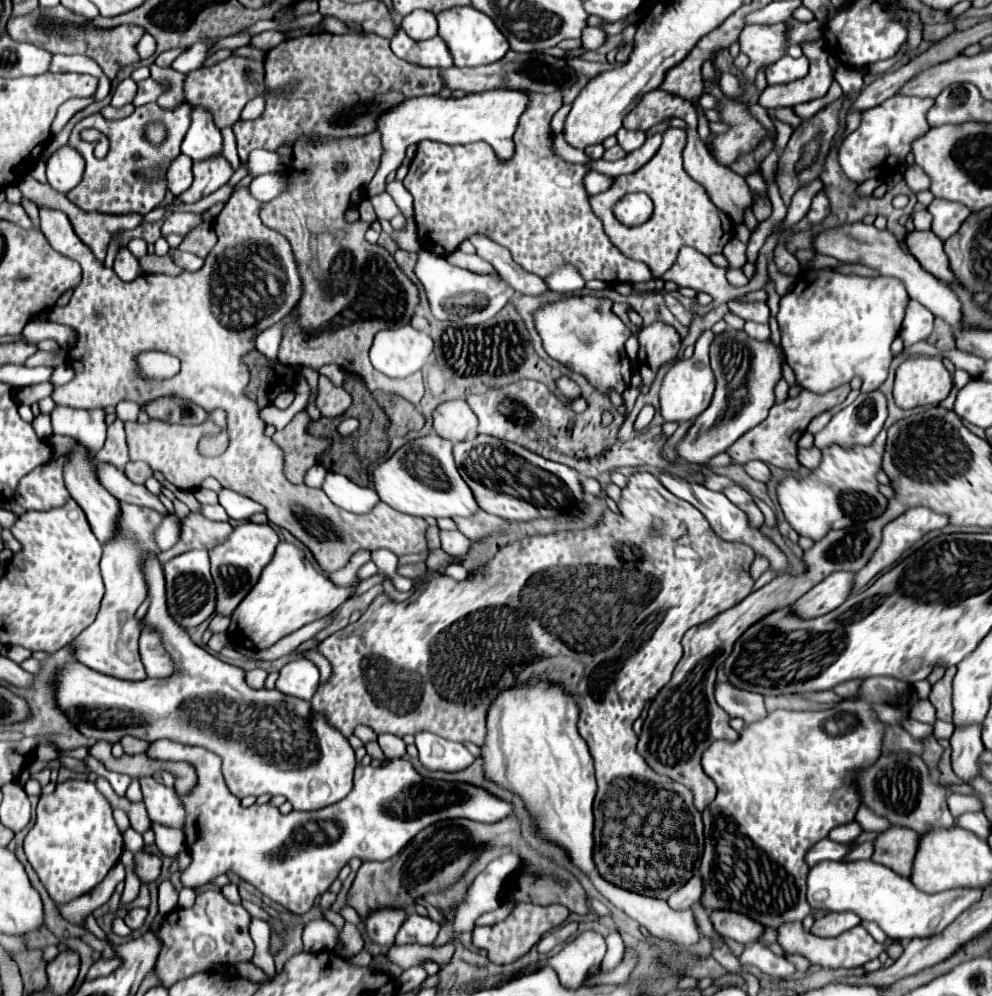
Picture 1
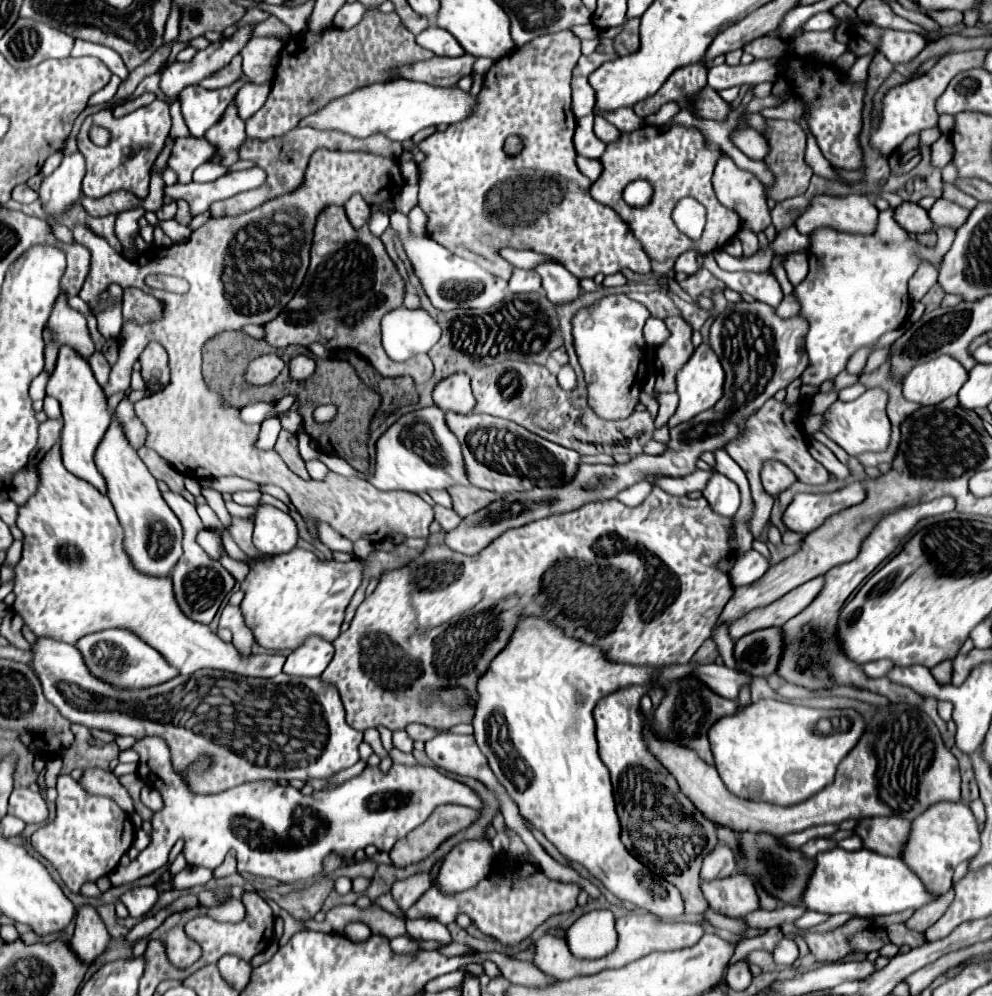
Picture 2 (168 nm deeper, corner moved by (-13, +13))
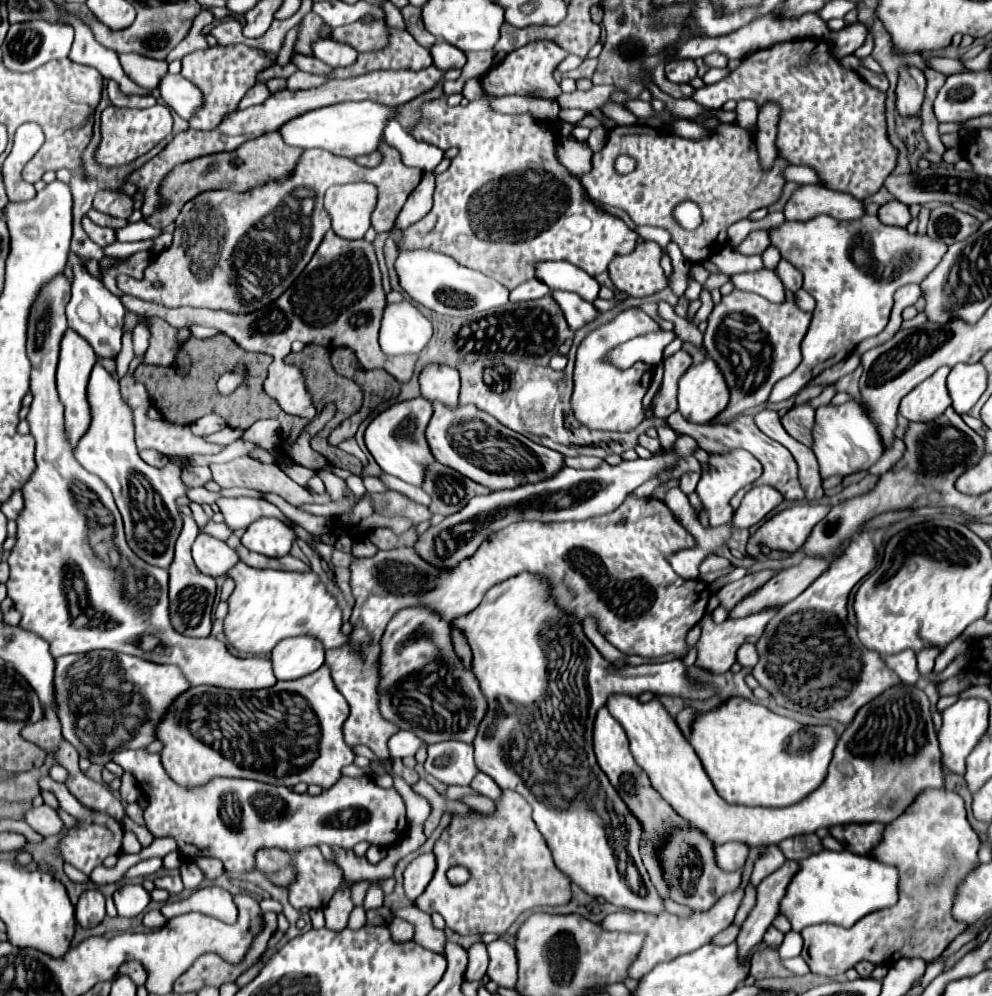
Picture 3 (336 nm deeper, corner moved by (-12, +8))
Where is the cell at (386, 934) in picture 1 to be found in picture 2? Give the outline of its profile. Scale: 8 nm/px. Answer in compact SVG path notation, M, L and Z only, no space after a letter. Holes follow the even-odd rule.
M419 872L419 874L413 874L405 880L397 880L391 888L391 894L393 894L395 902L401 906L401 910L407 910L423 896L423 892L429 888L429 884L431 884L429 874Z

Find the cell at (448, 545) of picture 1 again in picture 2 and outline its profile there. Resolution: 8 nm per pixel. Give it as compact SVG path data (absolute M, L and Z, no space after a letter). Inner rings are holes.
M433 506L433 514L435 514L435 520L441 524L443 530L453 530L459 526L461 518L451 510L451 508L443 508L443 506Z

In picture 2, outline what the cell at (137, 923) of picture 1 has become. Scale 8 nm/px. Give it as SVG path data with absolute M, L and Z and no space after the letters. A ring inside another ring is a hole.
M137 886L137 888L127 890L121 896L121 902L129 910L129 916L141 918L153 908L153 904L157 902L157 896L159 896L159 892L155 886Z

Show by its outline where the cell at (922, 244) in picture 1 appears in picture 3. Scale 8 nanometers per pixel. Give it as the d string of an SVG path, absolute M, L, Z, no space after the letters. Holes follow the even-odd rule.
M890 201L890 203L882 205L878 211L878 217L882 223L896 225L896 227L908 227L908 223L912 221L910 209L900 201Z

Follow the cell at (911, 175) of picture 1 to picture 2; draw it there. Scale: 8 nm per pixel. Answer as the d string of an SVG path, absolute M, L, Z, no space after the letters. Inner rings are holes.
M943 134L943 136L931 146L931 156L933 156L933 164L935 164L937 168L943 168L945 164L951 162L951 158L953 158L953 144L951 144L949 134Z

